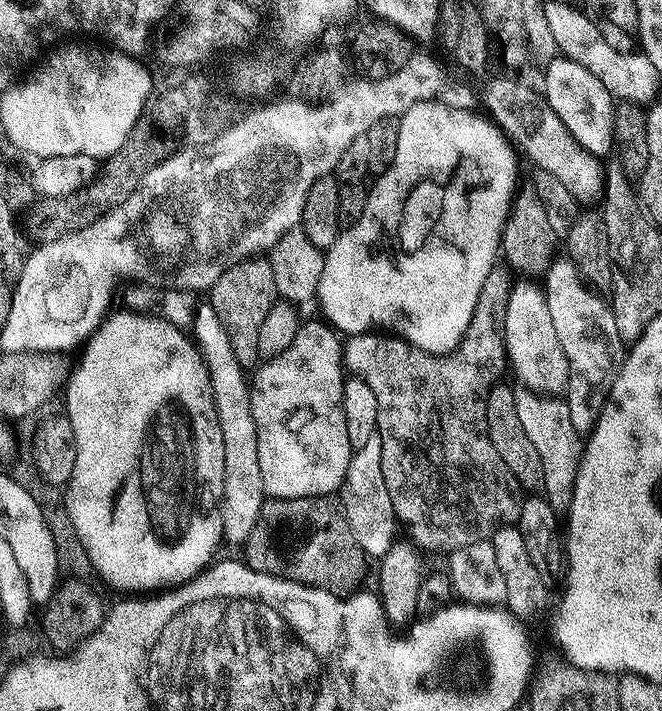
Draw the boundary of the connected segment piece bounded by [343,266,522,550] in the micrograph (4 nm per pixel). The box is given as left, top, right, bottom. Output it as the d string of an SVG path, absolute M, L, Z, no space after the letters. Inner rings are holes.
M494 267L490 274L486 274L482 294L478 294L478 306L474 306L474 318L470 318L470 326L453 352L446 352L442 356L420 354L419 349L399 336L377 334L372 330L349 335L343 345L347 371L364 380L378 398L378 434L382 438L384 477L394 502L396 519L403 527L405 524L413 528L411 537L424 550L455 550L476 540L486 540L498 529L515 525L520 519L522 489L514 474L510 474L506 462L498 458L494 442L490 442L484 405L484 397L492 385L503 377L500 375L504 368L506 372L506 361L509 359L504 327L506 306L514 280L508 277L509 269L503 267ZM431 372L445 372L448 376L428 380Z

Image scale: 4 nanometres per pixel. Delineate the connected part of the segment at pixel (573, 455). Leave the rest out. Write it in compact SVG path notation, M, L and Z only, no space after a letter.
M520 382L514 387L514 402L518 402L518 419L522 422L522 427L526 429L532 445L538 449L542 462L542 478L544 479L542 495L557 513L567 513L572 505L572 495L582 455L582 434L574 430L568 401L556 394L536 391Z

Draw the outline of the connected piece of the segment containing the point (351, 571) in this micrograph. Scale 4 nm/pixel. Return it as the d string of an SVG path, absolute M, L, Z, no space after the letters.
M327 496L265 499L254 530L242 545L243 559L248 567L255 572L292 580L295 584L311 584L313 588L321 588L335 596L353 595L361 587L366 557L358 546L358 538L354 538L354 530L350 530L350 522L346 522L343 507L334 501Z

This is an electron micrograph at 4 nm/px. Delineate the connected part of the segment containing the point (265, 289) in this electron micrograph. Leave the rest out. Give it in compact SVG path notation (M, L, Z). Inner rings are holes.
M271 259L240 260L225 270L218 282L212 284L210 295L210 303L216 311L215 317L220 320L229 335L236 359L245 370L255 369L261 363L258 334L262 331L262 322L266 322L266 316L278 302Z

